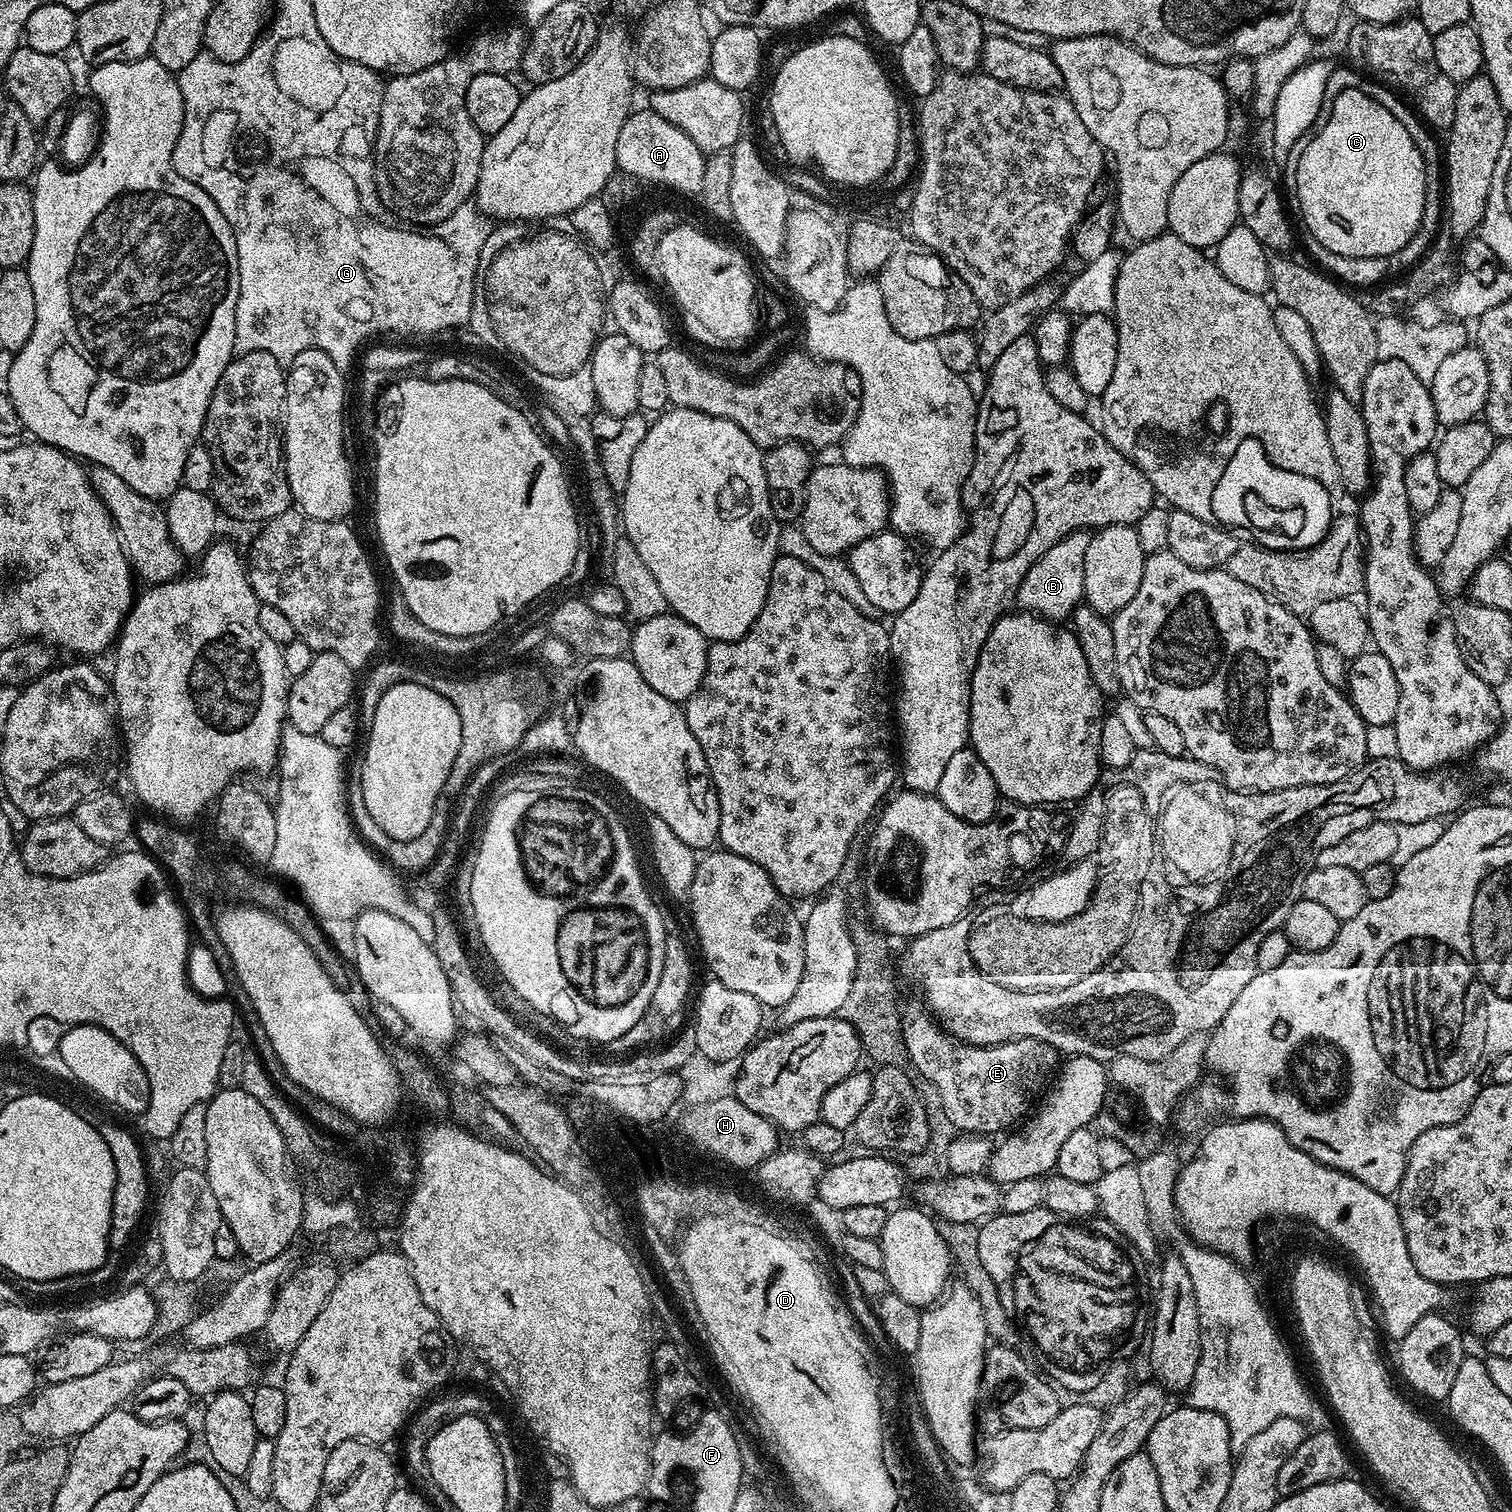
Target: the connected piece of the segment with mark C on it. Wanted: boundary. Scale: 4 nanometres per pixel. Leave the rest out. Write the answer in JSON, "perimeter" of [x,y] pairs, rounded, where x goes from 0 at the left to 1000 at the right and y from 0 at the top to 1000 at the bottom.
{"perimeter":[[[888,60],[885,65],[882,65],[882,70],[879,79],[878,79],[876,86],[872,87],[872,91],[870,91],[865,99],[861,102],[859,108],[858,116],[860,116],[860,143],[863,146],[864,153],[870,155],[874,163],[881,164],[882,168],[890,168],[891,169],[919,169],[923,170],[924,167],[935,157],[935,155],[939,149],[939,142],[942,138],[942,132],[943,131],[943,112],[940,110],[939,100],[938,97],[934,95],[932,87],[909,65],[902,63],[901,60]]]}

